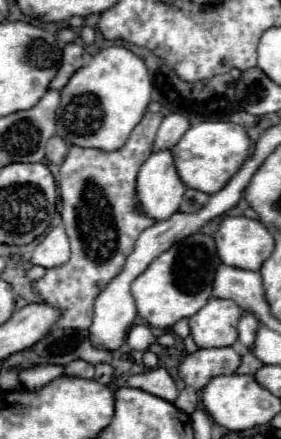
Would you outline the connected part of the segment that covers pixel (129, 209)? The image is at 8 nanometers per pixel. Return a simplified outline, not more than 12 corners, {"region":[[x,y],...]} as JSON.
{"region":[[161,113],[111,153],[75,145],[59,171],[71,259],[33,283],[91,327],[139,233],[135,179]]}

